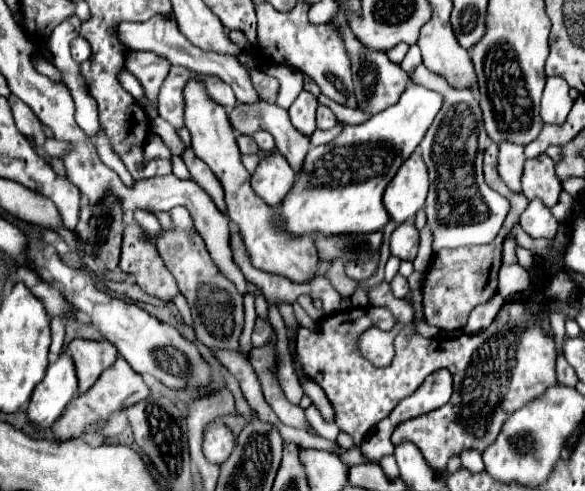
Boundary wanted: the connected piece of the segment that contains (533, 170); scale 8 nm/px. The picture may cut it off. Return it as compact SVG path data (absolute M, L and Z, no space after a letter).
M547 154L529 158L525 162L521 186L523 186L523 194L529 200L539 198L545 206L551 208L559 200L559 192L561 192L561 182L553 170L553 160Z

